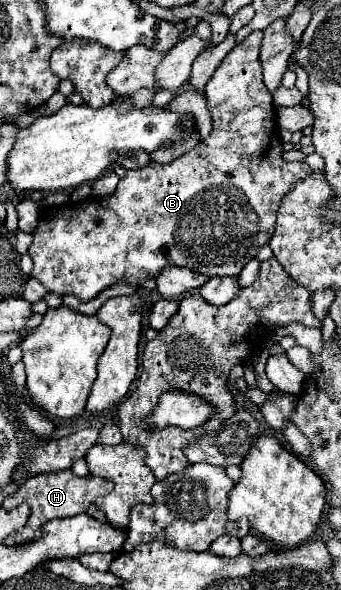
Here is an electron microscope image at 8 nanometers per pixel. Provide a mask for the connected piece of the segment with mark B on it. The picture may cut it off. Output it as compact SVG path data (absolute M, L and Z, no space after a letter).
M261 30L251 32L223 58L205 84L205 96L213 116L213 132L209 138L169 164L149 162L145 168L129 170L111 196L85 202L81 210L77 206L65 206L63 210L55 208L43 214L33 232L29 256L33 258L31 276L37 278L47 292L59 296L75 294L81 302L89 302L111 284L139 284L145 278L155 278L167 264L185 266L209 278L239 276L257 248L269 244L275 230L279 200L291 184L297 178L305 178L311 168L305 162L285 162L281 158L283 146L277 134L277 116L261 76L261 38Z

